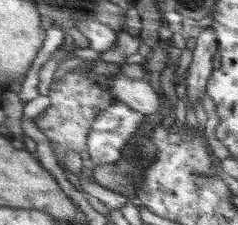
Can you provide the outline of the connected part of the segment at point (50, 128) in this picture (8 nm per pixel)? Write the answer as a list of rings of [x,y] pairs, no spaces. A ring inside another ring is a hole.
[[[69,69],[67,72],[58,81],[50,84],[47,93],[48,98],[50,98],[50,105],[40,113],[40,117],[34,118],[38,129],[50,140],[50,146],[62,169],[66,167],[68,149],[86,155],[86,151],[88,151],[86,141],[90,126],[96,120],[96,114],[110,106],[115,99],[104,85],[100,85],[88,75],[79,71],[69,72]]]

